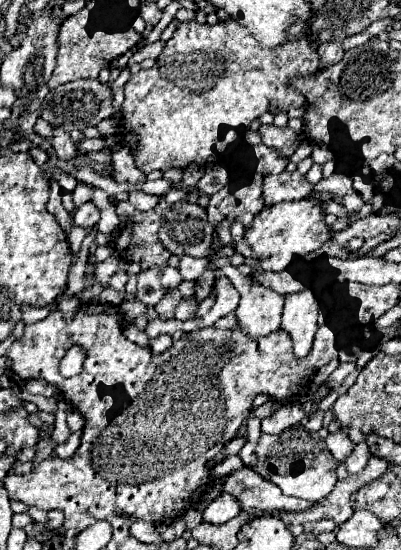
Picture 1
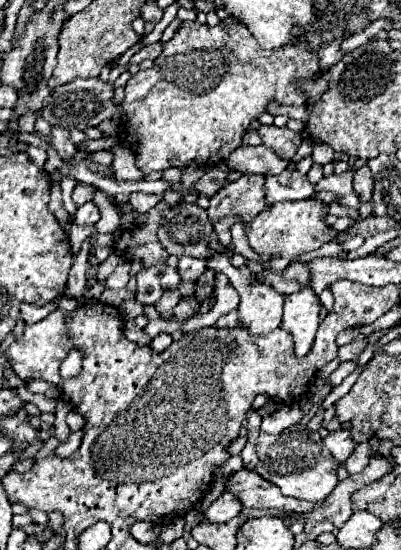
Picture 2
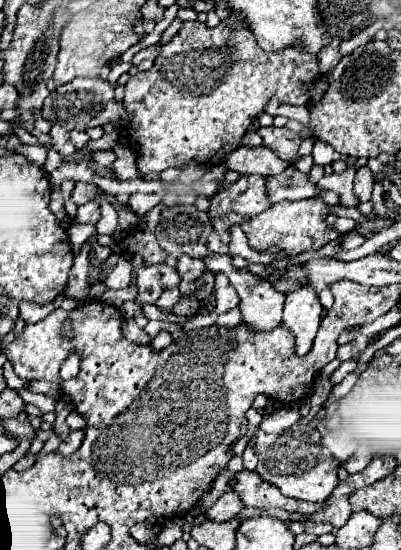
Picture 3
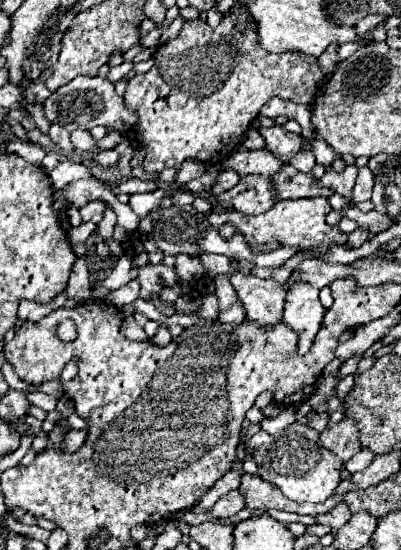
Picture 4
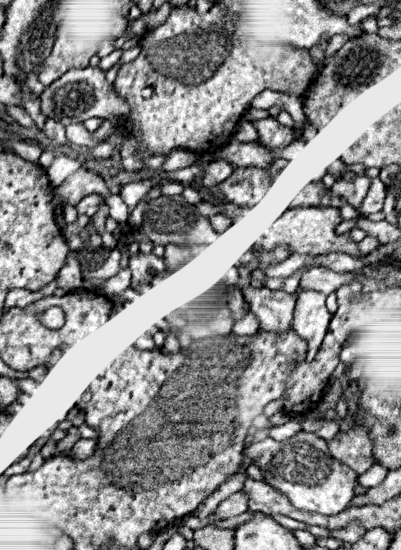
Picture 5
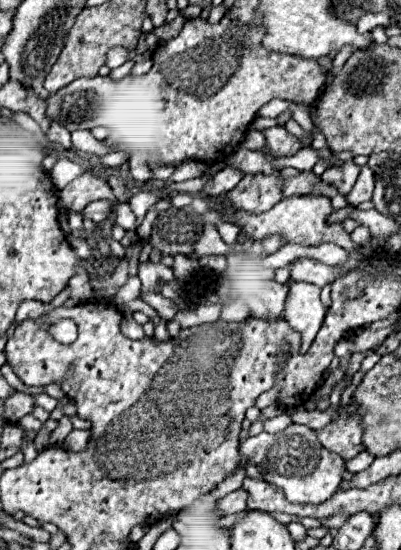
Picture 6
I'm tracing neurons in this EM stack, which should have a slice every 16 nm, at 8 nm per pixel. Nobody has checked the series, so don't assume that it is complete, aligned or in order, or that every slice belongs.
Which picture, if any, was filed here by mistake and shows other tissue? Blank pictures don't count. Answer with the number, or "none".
none

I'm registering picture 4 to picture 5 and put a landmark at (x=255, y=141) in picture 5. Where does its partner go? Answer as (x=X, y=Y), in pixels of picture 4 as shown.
(x=262, y=149)

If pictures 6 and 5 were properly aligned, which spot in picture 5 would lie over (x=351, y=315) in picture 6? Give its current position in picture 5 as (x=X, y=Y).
(x=355, y=319)

